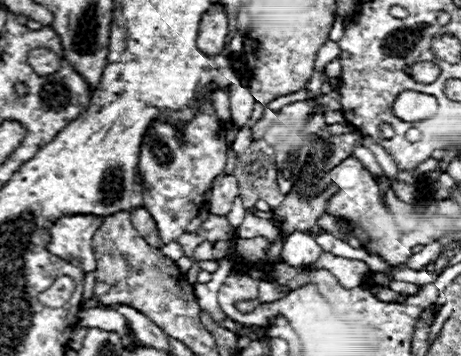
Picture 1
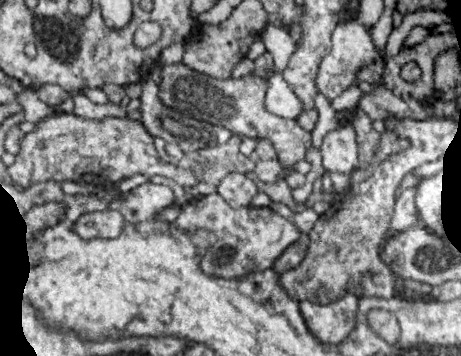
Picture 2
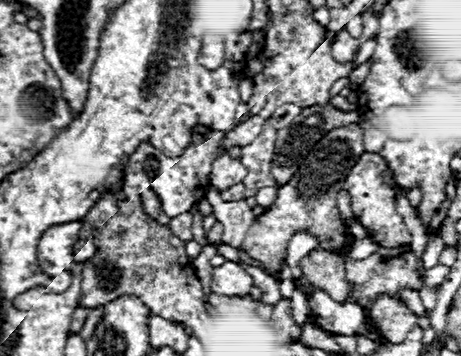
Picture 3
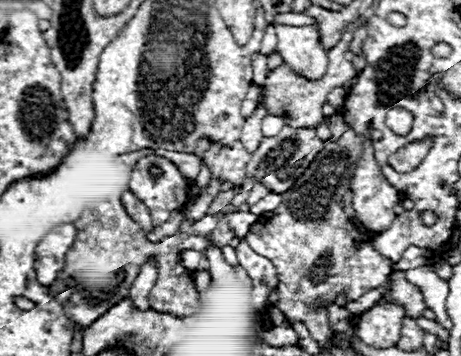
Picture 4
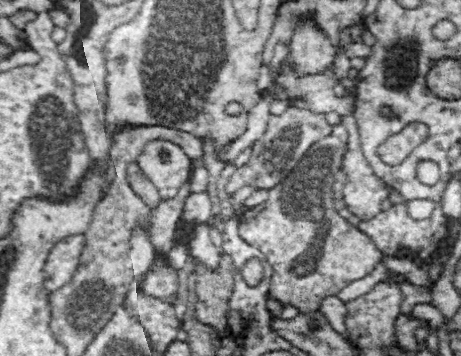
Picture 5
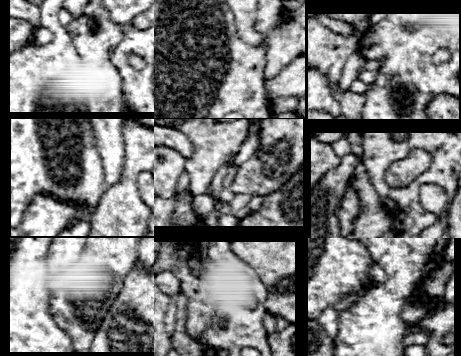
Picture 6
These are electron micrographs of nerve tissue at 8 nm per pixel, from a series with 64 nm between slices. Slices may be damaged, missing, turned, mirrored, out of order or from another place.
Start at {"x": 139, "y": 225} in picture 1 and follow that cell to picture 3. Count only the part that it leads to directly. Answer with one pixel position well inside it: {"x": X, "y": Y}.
{"x": 150, "y": 198}

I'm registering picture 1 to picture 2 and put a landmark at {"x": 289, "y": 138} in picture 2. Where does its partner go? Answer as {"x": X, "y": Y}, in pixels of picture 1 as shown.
{"x": 261, "y": 253}

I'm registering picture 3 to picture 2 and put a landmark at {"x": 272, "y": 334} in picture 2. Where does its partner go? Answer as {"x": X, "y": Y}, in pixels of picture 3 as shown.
{"x": 59, "y": 185}

